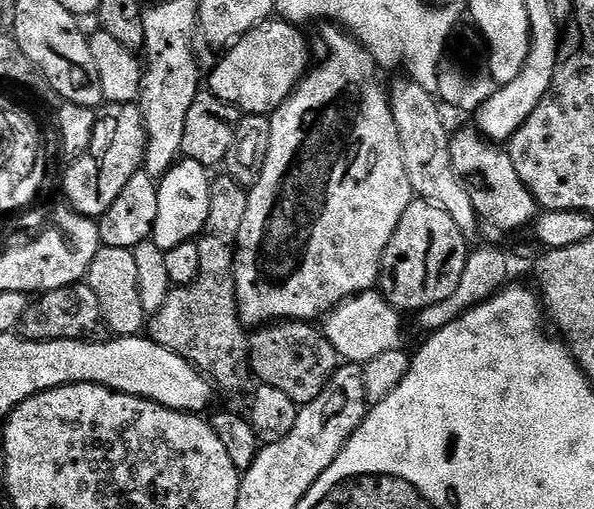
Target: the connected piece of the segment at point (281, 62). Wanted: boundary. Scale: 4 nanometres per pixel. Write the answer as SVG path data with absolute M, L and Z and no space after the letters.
M274 17L252 28L247 35L242 35L234 44L225 48L222 60L208 75L208 90L225 103L231 103L239 112L248 115L270 115L289 95L297 89L298 84L306 78L310 63L310 47L295 24Z

